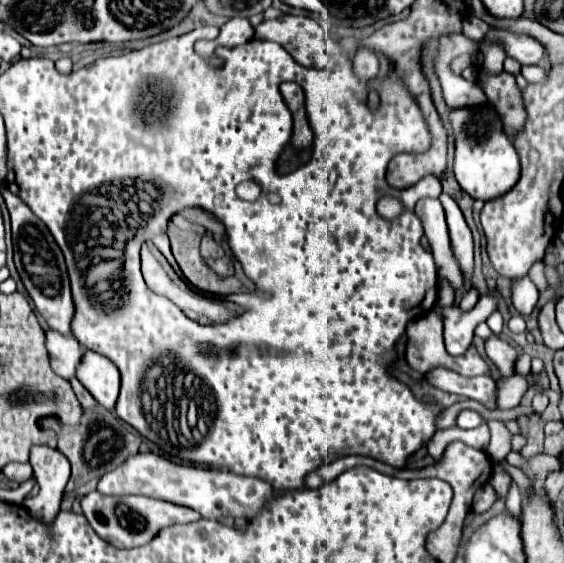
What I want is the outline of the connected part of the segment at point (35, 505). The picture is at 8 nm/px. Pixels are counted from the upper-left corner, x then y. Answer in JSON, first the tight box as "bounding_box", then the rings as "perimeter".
{"bounding_box":[24,446,70,526],"perimeter":[[[32,446],[30,466],[34,470],[34,478],[40,486],[40,492],[34,498],[26,498],[24,506],[28,508],[32,518],[50,526],[50,522],[54,522],[60,510],[64,486],[70,478],[70,462],[66,456],[60,454],[60,450],[48,446]]]}

